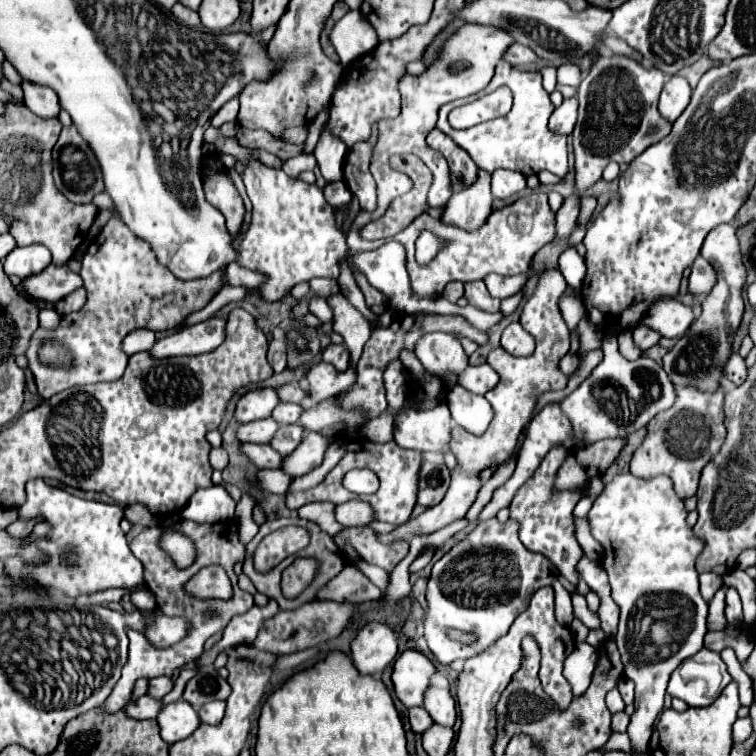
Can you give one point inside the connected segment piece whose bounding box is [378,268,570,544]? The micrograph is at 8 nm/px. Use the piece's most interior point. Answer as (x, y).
(514, 398)

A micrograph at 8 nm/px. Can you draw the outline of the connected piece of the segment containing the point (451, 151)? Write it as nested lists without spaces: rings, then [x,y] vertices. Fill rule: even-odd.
[[[434,128],[428,134],[428,146],[438,150],[448,160],[452,192],[460,192],[462,188],[474,184],[474,180],[478,178],[478,166],[474,164],[472,156],[464,148],[458,148],[458,144],[454,144],[454,140],[450,140],[450,136],[446,136],[444,132]]]

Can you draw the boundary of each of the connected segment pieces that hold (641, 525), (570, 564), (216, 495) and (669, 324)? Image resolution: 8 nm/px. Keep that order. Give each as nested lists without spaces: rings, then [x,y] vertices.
[[[630,472],[616,474],[594,500],[586,520],[590,524],[590,534],[602,546],[602,566],[610,576],[612,598],[620,606],[620,626],[616,634],[618,652],[624,662],[624,674],[636,684],[636,712],[634,706],[626,706],[626,714],[632,716],[628,724],[628,736],[638,754],[648,750],[648,740],[652,736],[652,726],[656,716],[662,712],[668,678],[678,668],[678,664],[694,656],[704,646],[704,634],[708,630],[708,604],[700,596],[698,572],[694,568],[696,558],[700,556],[704,542],[694,536],[692,528],[686,522],[688,510],[684,500],[674,492],[672,480],[666,476],[654,476],[642,480]]]
[[[552,448],[548,456],[542,460],[534,476],[518,488],[512,504],[510,504],[510,518],[520,524],[518,536],[522,544],[532,550],[544,554],[564,578],[568,578],[572,584],[578,584],[576,576],[576,562],[582,556],[582,548],[574,538],[574,522],[572,522],[572,510],[576,502],[582,498],[580,490],[556,490],[556,476],[558,468],[566,462],[566,456],[570,456],[568,448]]]
[[[222,484],[200,488],[182,510],[182,518],[198,524],[216,524],[234,518],[236,502]]]
[[[662,298],[656,304],[652,304],[650,312],[640,324],[660,332],[664,338],[682,338],[692,322],[694,322],[694,312],[690,306],[674,298],[672,300]]]

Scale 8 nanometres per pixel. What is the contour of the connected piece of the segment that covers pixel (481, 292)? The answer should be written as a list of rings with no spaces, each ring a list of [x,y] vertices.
[[[478,280],[478,282],[466,282],[464,288],[466,288],[464,296],[468,298],[468,302],[472,306],[476,306],[480,310],[486,310],[486,312],[498,312],[500,300],[496,300],[496,298],[492,298],[488,294],[488,290],[486,290],[486,286],[484,286],[482,280]]]

